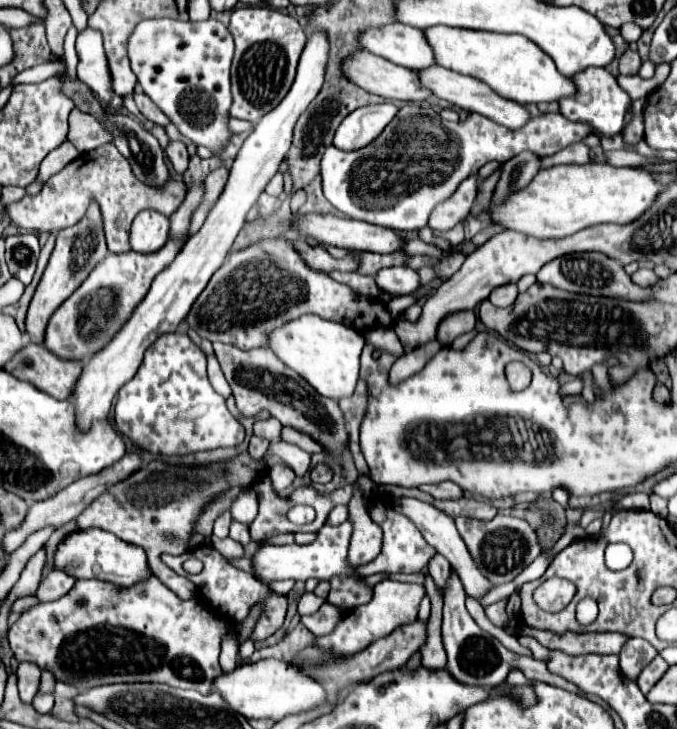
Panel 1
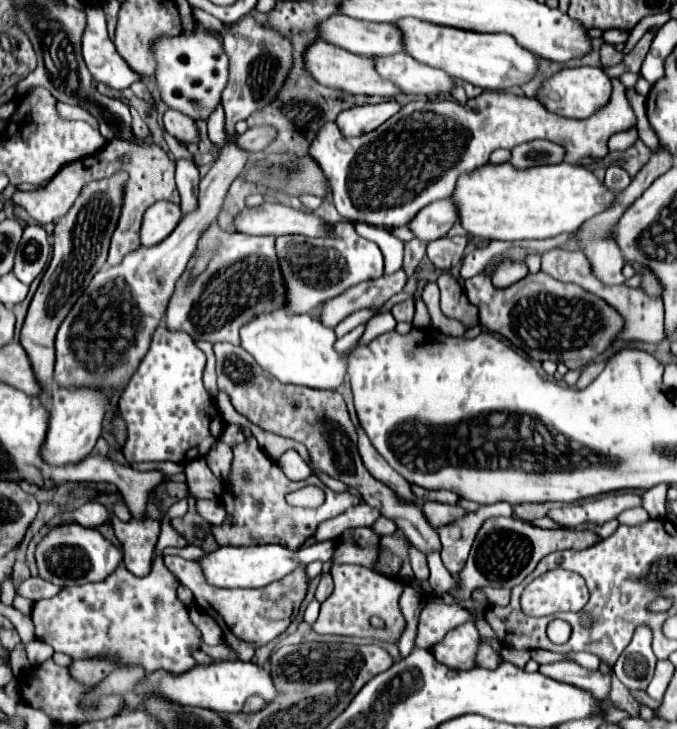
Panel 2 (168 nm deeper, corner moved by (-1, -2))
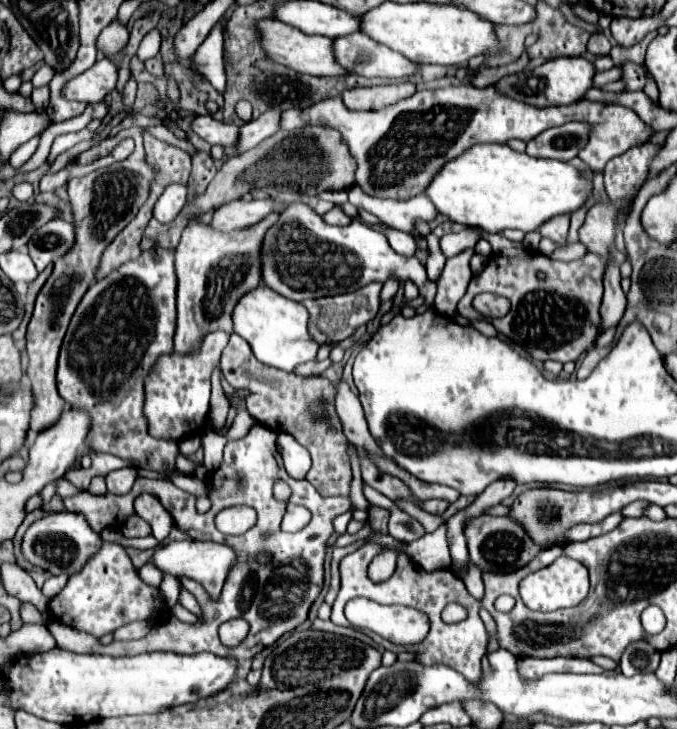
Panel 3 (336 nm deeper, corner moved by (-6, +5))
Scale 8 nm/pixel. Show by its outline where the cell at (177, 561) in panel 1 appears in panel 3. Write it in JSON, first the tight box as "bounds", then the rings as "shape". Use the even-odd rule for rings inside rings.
{"bounds":[47,424,353,678],"shape":[[[255,424],[243,438],[239,440],[229,440],[225,446],[225,458],[219,470],[215,470],[209,480],[209,498],[213,502],[211,510],[207,514],[197,514],[195,496],[179,490],[175,484],[167,480],[147,480],[147,478],[137,478],[131,492],[123,496],[115,494],[105,494],[105,496],[91,496],[89,492],[81,492],[73,498],[65,498],[65,508],[67,512],[79,512],[87,518],[91,528],[95,532],[101,532],[103,528],[117,528],[125,518],[129,518],[133,510],[133,500],[141,492],[151,492],[161,500],[161,504],[171,510],[171,516],[177,524],[179,530],[187,532],[193,540],[213,540],[231,546],[237,552],[237,568],[233,568],[225,580],[225,586],[221,590],[219,600],[211,600],[203,586],[187,576],[180,578],[181,584],[197,598],[203,618],[201,624],[191,626],[179,622],[175,616],[171,616],[165,624],[159,624],[157,628],[151,628],[151,632],[141,638],[141,640],[129,640],[129,642],[111,642],[107,646],[99,644],[97,638],[79,632],[75,628],[69,628],[59,622],[51,622],[47,628],[57,640],[59,648],[71,650],[71,652],[99,652],[99,654],[111,654],[111,656],[123,656],[123,654],[141,654],[141,652],[153,652],[153,650],[169,650],[169,652],[181,652],[181,654],[199,654],[199,652],[213,652],[217,656],[235,656],[239,660],[239,672],[237,678],[245,678],[249,668],[251,668],[251,658],[261,652],[263,648],[275,644],[283,634],[295,630],[299,624],[307,620],[309,608],[315,602],[315,598],[321,592],[323,586],[323,558],[325,558],[325,542],[333,532],[333,518],[349,512],[353,508],[349,496],[321,496],[313,484],[307,480],[293,480],[287,476],[279,450],[277,450],[277,432],[271,428],[265,428],[263,424]],[[285,480],[291,488],[293,494],[289,502],[297,502],[313,514],[311,522],[297,534],[285,534],[281,530],[281,520],[285,514],[285,502],[279,502],[273,496],[273,482]],[[231,504],[245,504],[257,510],[257,524],[247,530],[245,534],[236,537],[227,537],[215,528],[215,516],[223,510],[229,508]],[[259,552],[269,552],[271,554],[271,564],[273,568],[261,568],[255,564],[255,558]],[[233,618],[243,618],[249,622],[249,634],[243,644],[239,646],[225,646],[219,644],[217,628],[225,620]]]}

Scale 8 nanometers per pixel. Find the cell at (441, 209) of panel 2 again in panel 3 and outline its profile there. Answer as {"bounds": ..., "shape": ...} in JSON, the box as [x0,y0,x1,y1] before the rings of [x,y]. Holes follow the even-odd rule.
{"bounds":[351,186,439,234],"shape":[[[357,186],[351,188],[351,204],[375,214],[383,224],[409,234],[415,232],[417,220],[431,224],[439,214],[435,212],[435,206],[431,204],[431,200],[427,200],[425,194],[411,200],[383,200],[363,194]]]}

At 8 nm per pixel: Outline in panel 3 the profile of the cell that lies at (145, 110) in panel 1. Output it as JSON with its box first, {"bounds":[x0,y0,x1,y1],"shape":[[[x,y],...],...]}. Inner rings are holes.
{"bounds":[191,116,239,148],"shape":[[[193,116],[191,132],[195,132],[199,138],[209,142],[211,146],[219,144],[225,148],[233,148],[237,142],[239,128],[233,124],[223,124],[215,120],[213,116]]]}

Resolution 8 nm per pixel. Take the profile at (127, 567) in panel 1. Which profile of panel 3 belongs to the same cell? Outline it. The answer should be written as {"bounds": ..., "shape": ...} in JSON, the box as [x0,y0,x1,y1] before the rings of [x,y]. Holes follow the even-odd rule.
{"bounds":[23,512,101,574],"shape":[[[53,512],[45,518],[37,520],[23,538],[23,556],[33,564],[43,568],[49,574],[75,574],[83,570],[87,560],[99,552],[101,536],[91,530],[85,516],[71,514],[71,512]]]}

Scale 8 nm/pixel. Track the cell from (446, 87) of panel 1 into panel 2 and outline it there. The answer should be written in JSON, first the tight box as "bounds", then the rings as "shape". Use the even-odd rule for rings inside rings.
{"bounds":[374,53,454,95],"shape":[[[406,53],[374,57],[374,69],[382,79],[392,81],[404,93],[440,95],[450,93],[454,87],[452,79],[444,71],[426,67]]]}

